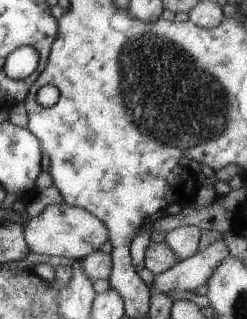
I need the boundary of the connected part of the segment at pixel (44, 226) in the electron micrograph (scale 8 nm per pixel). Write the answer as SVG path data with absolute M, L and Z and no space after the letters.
M60 203L47 205L35 217L22 224L23 237L30 251L46 256L64 256L72 260L81 260L87 254L99 250L98 247L109 240L106 225L93 214L80 207Z

